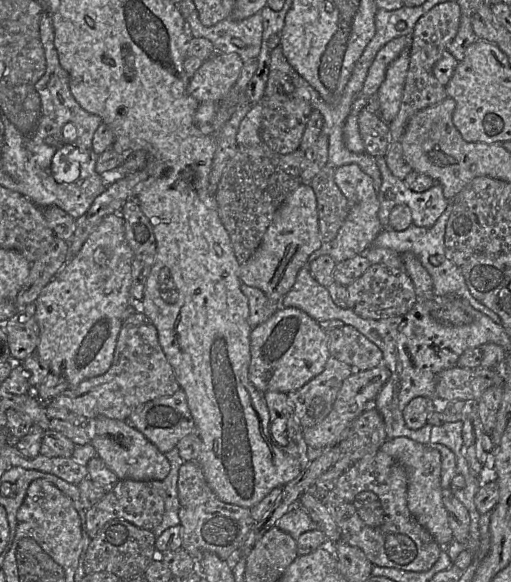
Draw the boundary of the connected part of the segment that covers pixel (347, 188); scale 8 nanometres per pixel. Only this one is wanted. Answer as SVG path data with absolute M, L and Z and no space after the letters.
M346 164L335 169L334 180L350 204L349 214L331 242L330 256L336 263L361 255L384 229L378 218L380 202L374 188L373 179L357 164Z

